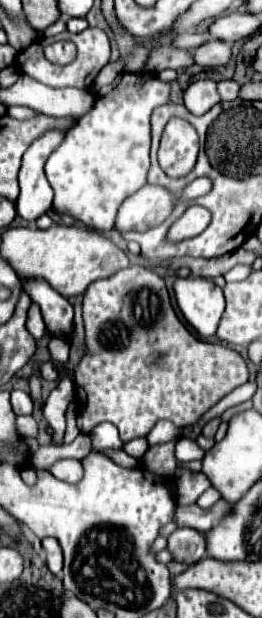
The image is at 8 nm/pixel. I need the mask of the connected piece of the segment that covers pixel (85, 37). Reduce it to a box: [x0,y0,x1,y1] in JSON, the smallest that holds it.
[17,29,109,89]

